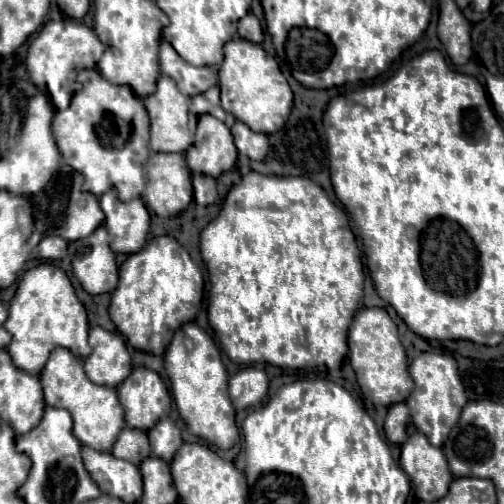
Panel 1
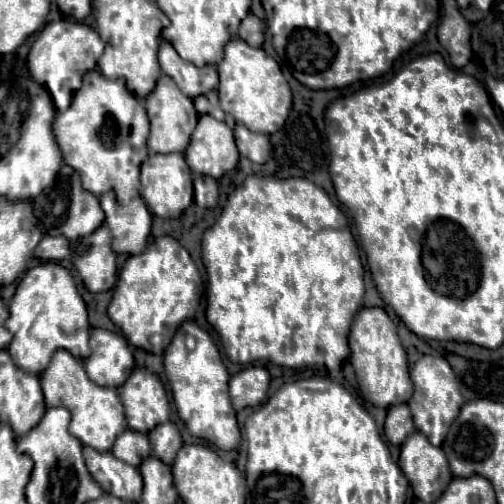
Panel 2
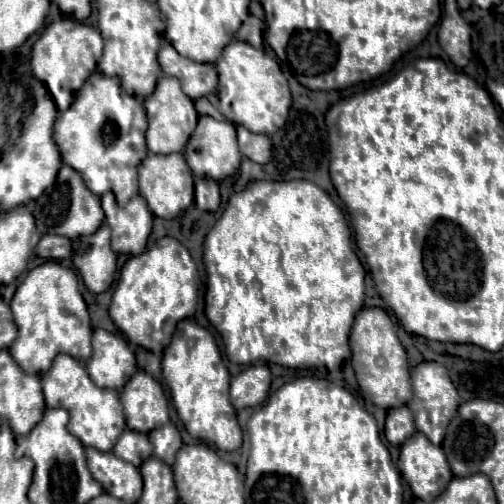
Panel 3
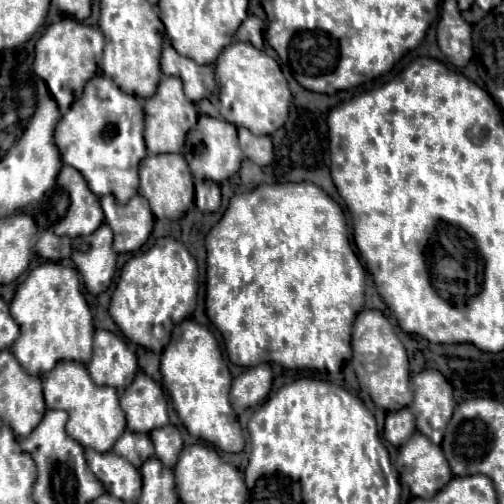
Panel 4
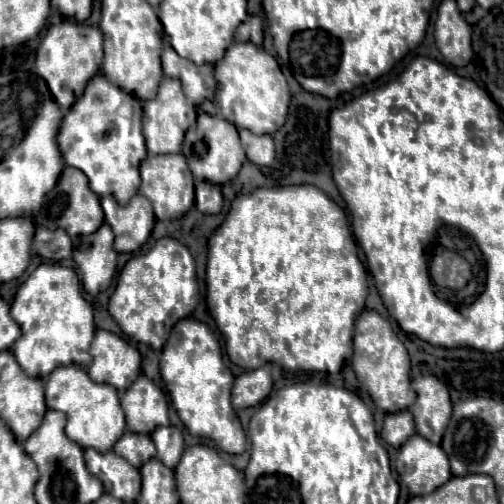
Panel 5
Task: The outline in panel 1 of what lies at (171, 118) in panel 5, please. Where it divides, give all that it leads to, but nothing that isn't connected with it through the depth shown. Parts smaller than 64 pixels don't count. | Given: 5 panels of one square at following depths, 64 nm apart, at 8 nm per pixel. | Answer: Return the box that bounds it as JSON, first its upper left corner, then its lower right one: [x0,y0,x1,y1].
[144,76,194,152]

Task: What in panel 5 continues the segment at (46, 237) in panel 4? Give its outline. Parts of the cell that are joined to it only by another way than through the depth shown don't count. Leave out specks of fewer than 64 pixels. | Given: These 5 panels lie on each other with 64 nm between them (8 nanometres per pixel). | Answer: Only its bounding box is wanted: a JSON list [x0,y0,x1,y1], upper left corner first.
[32,228,72,260]

